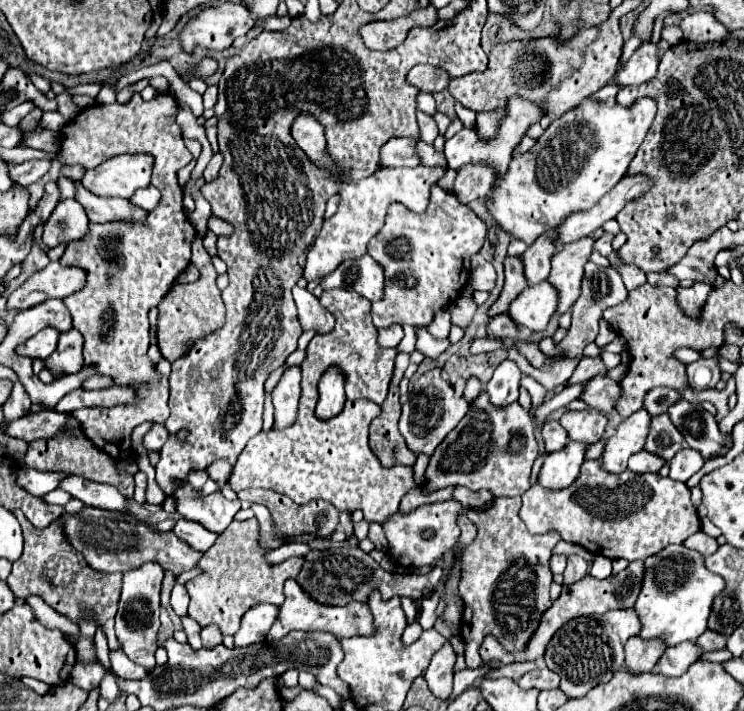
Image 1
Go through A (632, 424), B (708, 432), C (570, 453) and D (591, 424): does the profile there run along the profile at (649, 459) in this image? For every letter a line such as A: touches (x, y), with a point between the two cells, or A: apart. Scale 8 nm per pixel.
A: touches (631, 455)
B: apart
C: apart
D: apart

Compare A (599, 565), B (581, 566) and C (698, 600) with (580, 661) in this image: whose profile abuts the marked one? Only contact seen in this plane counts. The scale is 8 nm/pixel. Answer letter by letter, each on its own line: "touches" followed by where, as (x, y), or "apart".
A: apart
B: apart
C: touches (638, 619)

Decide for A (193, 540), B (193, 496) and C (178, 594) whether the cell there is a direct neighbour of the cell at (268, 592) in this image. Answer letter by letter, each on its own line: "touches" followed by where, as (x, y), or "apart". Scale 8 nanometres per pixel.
A: touches (212, 544)
B: touches (226, 526)
C: touches (189, 596)

